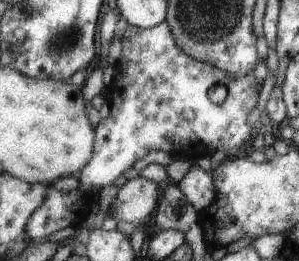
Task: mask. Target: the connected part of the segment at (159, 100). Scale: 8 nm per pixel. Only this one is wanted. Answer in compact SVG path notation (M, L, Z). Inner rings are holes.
M168 21L151 29L128 25L122 38L124 54L118 62L112 82L106 86L110 92L108 101L110 114L103 116L95 128L97 148L94 149L94 158L79 174L79 189L82 192L90 196L95 194L97 189L100 192L104 186L112 184L113 180L122 176L130 168L134 168L140 158L144 158L154 150L164 150L175 157L193 160L206 160L209 155L218 150L225 150L231 156L248 145L255 133L261 131L258 123L250 122L250 114L258 106L260 88L262 88L254 72L246 76L238 76L212 66L208 62L192 58L182 50L181 46L178 46L177 38ZM217 84L222 84L227 89L227 96L220 104L210 102L208 98L208 89Z

